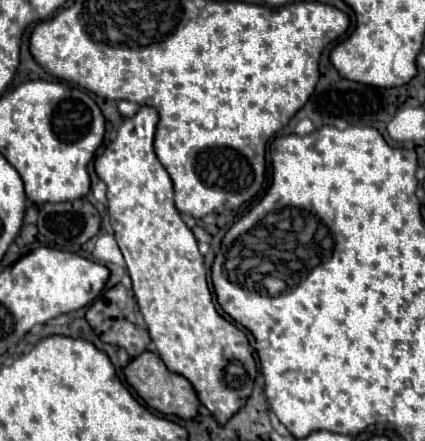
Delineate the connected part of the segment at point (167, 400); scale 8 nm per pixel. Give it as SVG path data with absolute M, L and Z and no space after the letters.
M143 351L137 357L133 357L125 367L123 367L123 375L127 379L127 383L137 391L137 395L153 409L169 415L179 415L183 419L193 419L197 415L197 407L199 407L199 399L191 387L191 383L177 373L171 373L163 359L153 353L153 351Z

